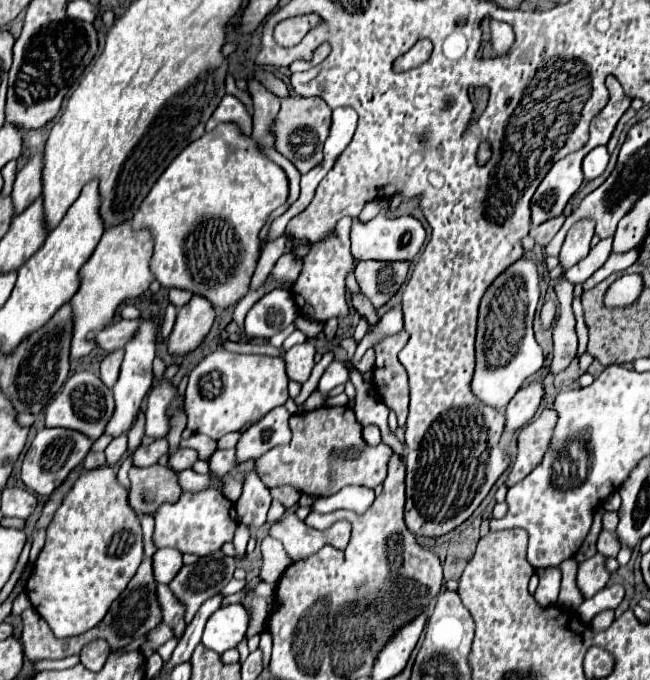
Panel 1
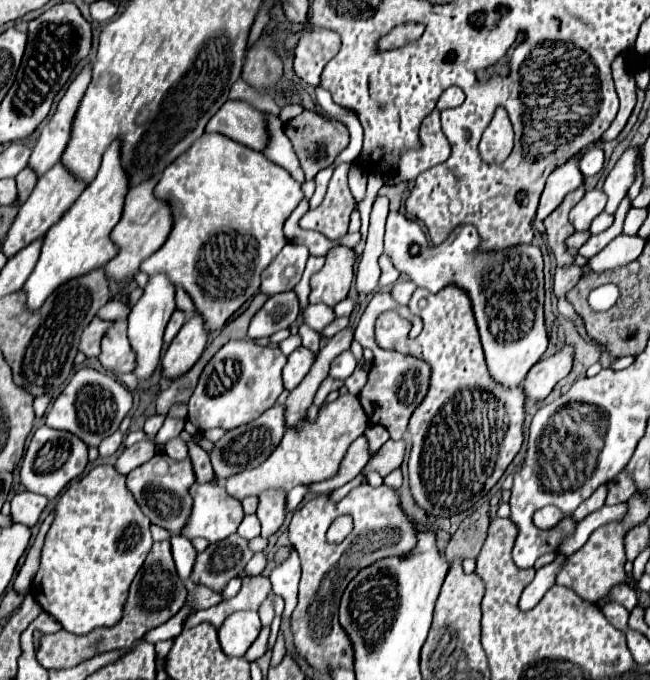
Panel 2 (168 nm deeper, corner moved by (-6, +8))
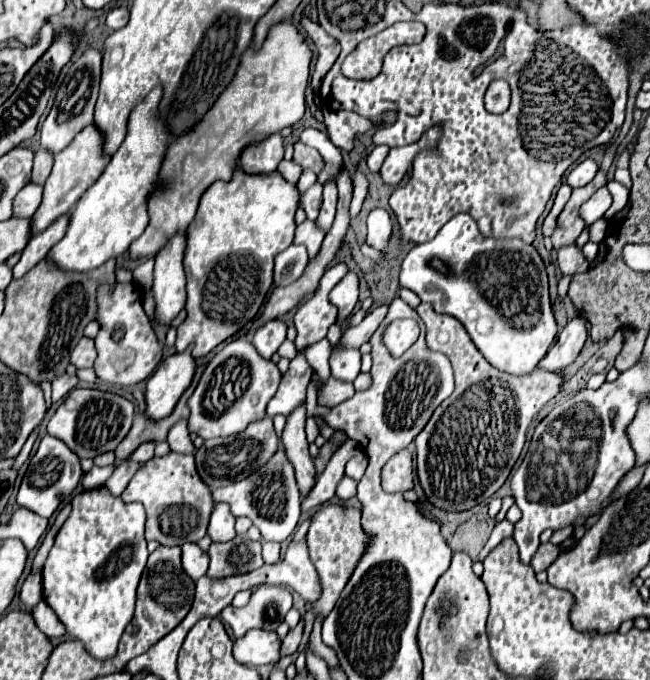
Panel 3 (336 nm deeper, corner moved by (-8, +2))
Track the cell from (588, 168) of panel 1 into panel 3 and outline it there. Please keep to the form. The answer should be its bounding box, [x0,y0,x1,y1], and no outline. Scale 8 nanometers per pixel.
[567,159,599,187]

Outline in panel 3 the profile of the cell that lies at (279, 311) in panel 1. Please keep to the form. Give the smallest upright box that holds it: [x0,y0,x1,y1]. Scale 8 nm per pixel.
[253,319,287,359]

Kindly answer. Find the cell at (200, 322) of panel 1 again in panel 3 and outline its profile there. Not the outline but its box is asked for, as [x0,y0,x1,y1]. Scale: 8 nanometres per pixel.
[147,353,195,419]

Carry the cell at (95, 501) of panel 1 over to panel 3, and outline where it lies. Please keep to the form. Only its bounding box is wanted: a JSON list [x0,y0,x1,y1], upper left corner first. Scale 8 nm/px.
[43,487,149,661]

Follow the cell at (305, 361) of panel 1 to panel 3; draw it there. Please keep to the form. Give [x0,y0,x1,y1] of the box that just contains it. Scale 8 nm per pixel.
[267,355,313,417]

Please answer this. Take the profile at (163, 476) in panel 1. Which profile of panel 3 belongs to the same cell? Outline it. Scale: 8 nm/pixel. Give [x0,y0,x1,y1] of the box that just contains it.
[121,453,213,545]

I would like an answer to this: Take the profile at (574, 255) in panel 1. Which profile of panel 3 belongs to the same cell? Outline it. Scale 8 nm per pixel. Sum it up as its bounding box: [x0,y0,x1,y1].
[579,187,611,225]

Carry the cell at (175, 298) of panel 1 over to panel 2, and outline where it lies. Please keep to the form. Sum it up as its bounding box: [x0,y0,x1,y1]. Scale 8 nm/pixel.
[177,287,195,315]

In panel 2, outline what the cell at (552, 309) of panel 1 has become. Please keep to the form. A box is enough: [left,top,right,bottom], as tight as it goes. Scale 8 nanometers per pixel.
[555,263,583,297]

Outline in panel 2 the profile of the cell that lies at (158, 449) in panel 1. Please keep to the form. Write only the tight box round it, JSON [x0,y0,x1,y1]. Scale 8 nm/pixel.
[113,441,155,475]

